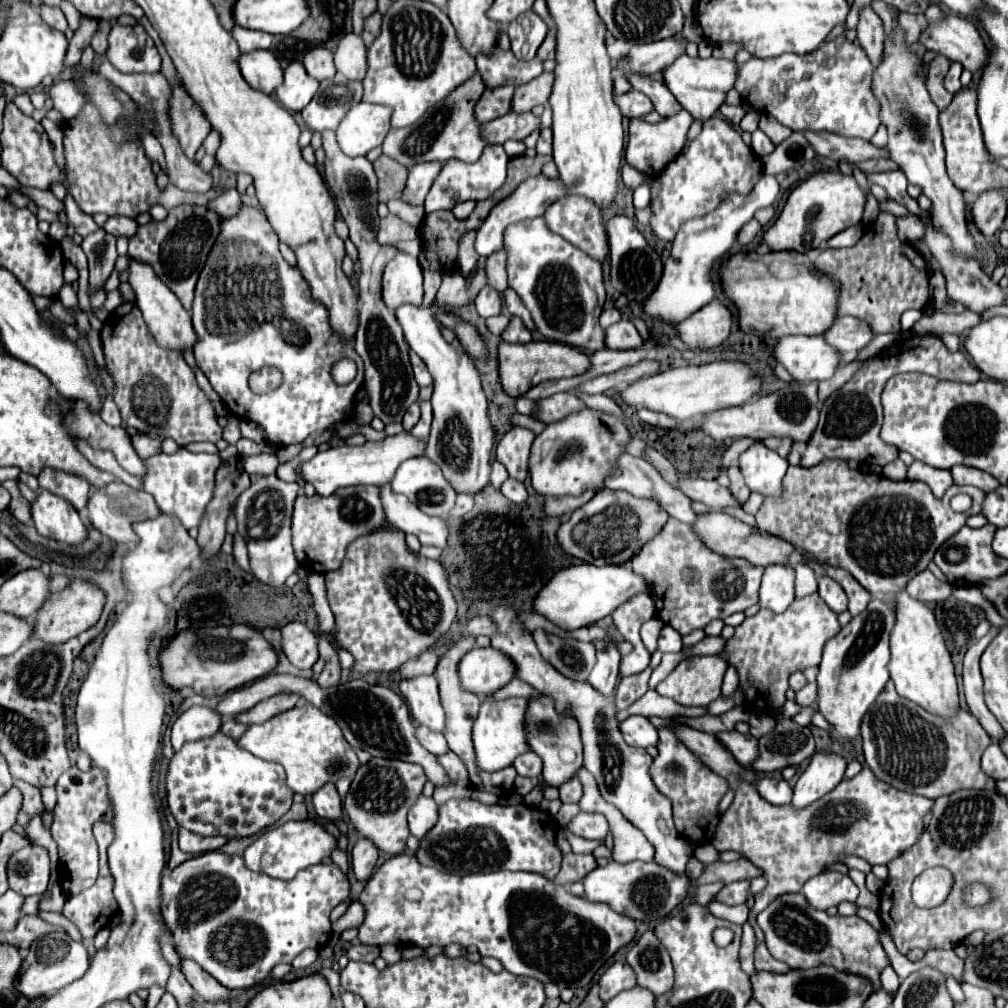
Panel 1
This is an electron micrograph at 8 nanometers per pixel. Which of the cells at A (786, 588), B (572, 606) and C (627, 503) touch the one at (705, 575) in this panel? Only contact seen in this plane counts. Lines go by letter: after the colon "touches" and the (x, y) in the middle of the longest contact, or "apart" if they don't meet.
A: touches (760, 585)
B: touches (640, 575)
C: touches (648, 540)

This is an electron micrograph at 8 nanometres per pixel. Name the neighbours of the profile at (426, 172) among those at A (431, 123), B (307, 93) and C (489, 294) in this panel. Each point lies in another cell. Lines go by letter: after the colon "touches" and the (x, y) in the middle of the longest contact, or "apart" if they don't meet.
A: touches (427, 161)
B: apart
C: apart

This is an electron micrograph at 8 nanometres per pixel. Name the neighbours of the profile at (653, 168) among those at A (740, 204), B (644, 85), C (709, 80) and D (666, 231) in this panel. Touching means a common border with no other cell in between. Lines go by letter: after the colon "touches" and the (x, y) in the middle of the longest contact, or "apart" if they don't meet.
A: apart
B: touches (673, 115)
C: touches (689, 113)
D: touches (667, 164)

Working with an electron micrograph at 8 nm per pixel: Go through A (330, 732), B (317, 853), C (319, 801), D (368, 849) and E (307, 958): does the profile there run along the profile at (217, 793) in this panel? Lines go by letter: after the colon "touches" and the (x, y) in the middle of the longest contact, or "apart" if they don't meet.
A: touches (269, 760)
B: touches (269, 827)
C: apart
D: apart
E: apart

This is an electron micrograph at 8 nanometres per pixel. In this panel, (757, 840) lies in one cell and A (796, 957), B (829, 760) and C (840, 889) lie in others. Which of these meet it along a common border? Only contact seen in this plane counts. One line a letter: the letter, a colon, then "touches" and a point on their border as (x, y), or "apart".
A: touches (775, 899)
B: touches (817, 798)
C: touches (811, 877)

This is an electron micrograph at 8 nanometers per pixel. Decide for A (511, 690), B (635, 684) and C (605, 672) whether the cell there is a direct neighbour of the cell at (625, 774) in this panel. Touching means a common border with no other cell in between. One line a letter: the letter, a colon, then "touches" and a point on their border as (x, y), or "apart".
A: touches (530, 685)
B: touches (615, 702)
C: touches (598, 690)

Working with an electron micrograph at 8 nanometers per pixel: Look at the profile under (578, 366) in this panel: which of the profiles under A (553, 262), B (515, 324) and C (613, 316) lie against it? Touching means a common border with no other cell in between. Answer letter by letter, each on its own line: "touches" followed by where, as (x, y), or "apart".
A: touches (565, 344)
B: touches (518, 342)
C: apart

